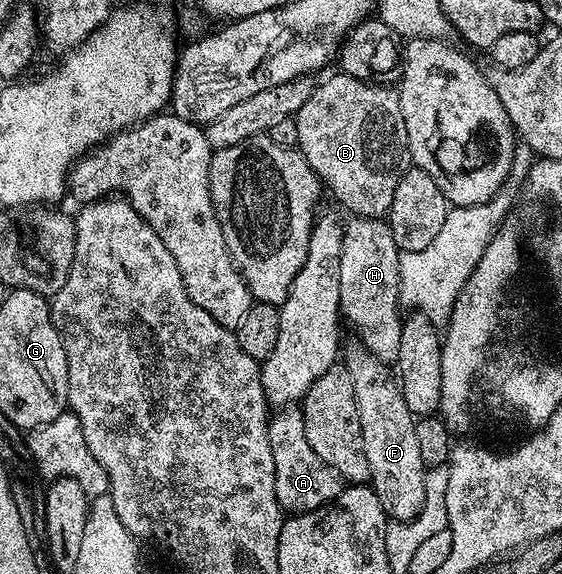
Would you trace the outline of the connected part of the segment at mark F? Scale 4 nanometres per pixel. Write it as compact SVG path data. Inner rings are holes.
M351 342L344 348L344 366L352 376L352 386L356 394L356 406L360 414L360 430L364 438L364 458L368 458L370 478L369 487L373 488L376 498L380 498L380 506L384 506L390 520L411 520L420 514L424 506L424 482L428 471L424 458L420 458L420 450L416 439L416 417L410 413L404 402L399 381L389 376L387 365L375 360L361 344Z

